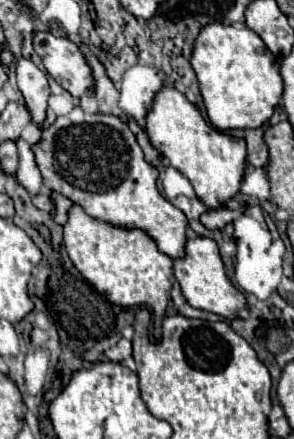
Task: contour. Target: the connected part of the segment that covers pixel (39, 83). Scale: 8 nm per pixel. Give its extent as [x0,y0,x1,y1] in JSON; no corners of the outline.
[16,57,50,129]

